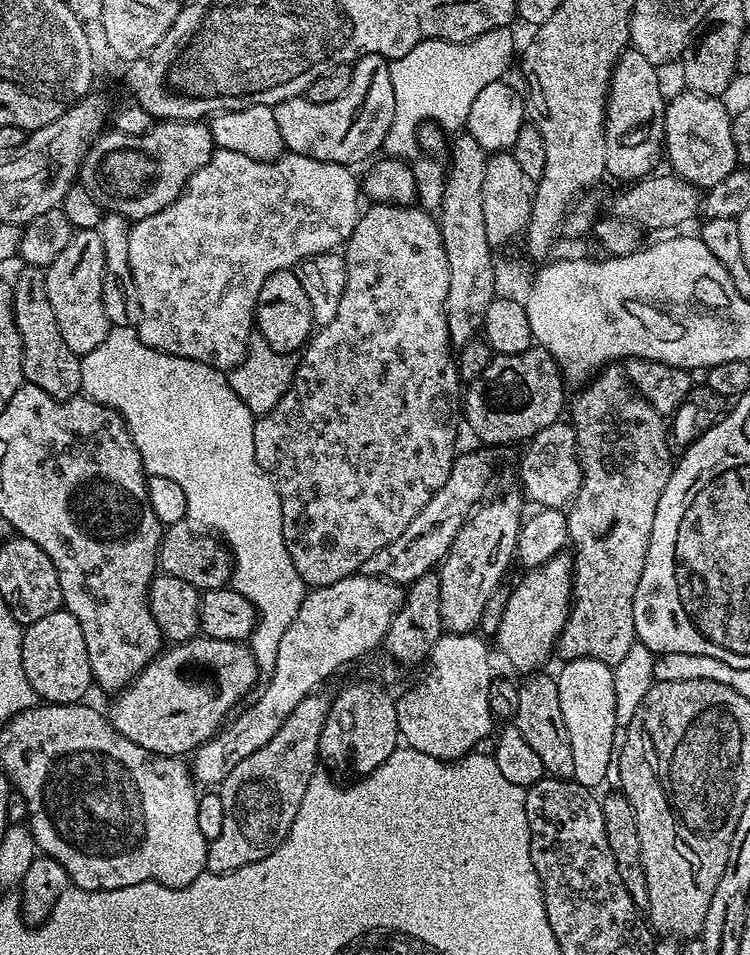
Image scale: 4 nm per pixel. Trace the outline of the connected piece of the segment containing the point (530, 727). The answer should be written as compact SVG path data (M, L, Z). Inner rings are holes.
M536 672L524 678L516 696L513 727L534 749L534 754L542 760L544 771L551 777L561 780L572 779L574 772L574 754L570 749L569 731L566 730L562 708L559 705L558 688L550 675Z

